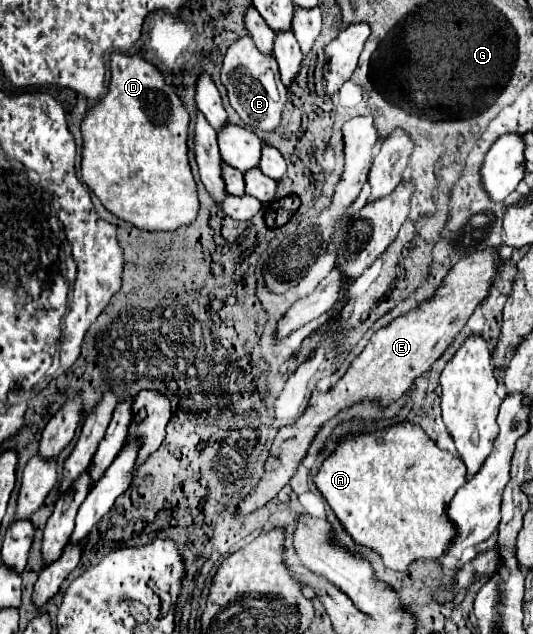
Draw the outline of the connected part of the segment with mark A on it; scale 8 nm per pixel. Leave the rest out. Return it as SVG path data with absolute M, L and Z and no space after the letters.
M404 422L384 432L348 438L340 442L334 454L320 466L314 482L318 490L326 496L328 504L332 506L348 534L354 538L354 542L362 540L362 546L376 550L390 570L404 572L410 562L418 558L438 560L452 546L456 538L456 526L448 520L446 510L458 488L462 488L466 482L466 466L450 452L440 450L422 432L420 426Z

